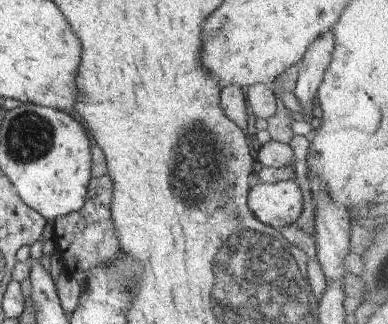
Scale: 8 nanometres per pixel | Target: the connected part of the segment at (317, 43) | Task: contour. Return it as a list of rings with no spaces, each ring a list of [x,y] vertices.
[[[330,28],[321,32],[321,35],[318,35],[314,42],[308,45],[300,60],[298,76],[292,92],[300,103],[300,112],[306,116],[306,120],[312,118],[312,98],[322,80],[324,69],[330,62],[330,50],[332,50],[333,44],[334,37],[332,28]]]

